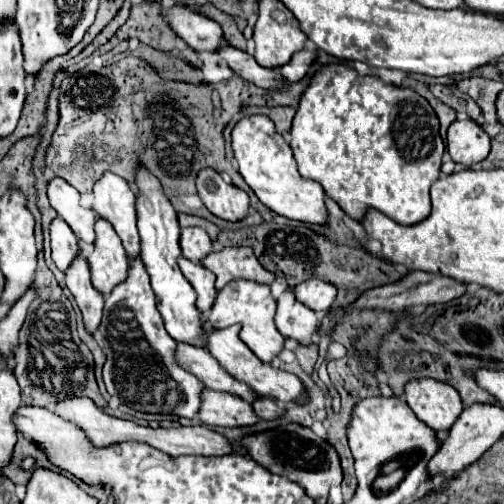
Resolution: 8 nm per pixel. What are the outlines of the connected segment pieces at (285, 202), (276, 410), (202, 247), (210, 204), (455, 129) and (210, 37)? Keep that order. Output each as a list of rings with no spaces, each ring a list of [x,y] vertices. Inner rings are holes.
[[[265,115],[245,117],[233,129],[233,151],[239,163],[239,173],[259,197],[259,201],[283,215],[287,219],[295,219],[311,225],[327,225],[327,207],[325,207],[325,191],[317,181],[305,179],[297,171],[297,163],[289,145],[275,131],[275,125]]]
[[[263,397],[263,401],[255,401],[253,405],[253,411],[259,419],[265,419],[265,421],[275,421],[279,417],[285,415],[285,409],[281,409],[273,399],[269,397]]]
[[[199,227],[181,229],[179,245],[181,245],[183,257],[189,259],[189,261],[193,261],[193,263],[199,263],[207,253],[213,251],[213,241],[211,241],[209,235],[207,235],[203,229],[199,229]]]
[[[203,169],[197,177],[197,191],[203,205],[219,219],[237,223],[247,217],[249,197],[245,191],[225,183],[213,169]]]
[[[463,117],[457,119],[447,133],[447,151],[455,163],[469,169],[487,159],[491,139],[475,121],[467,121],[467,117]]]
[[[171,7],[163,11],[163,17],[169,21],[171,29],[187,41],[195,51],[217,53],[225,41],[223,29],[205,15],[193,13],[187,7]]]

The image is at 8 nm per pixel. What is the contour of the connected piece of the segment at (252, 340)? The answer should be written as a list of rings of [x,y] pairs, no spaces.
[[[237,279],[237,281],[231,281],[227,285],[227,289],[219,291],[207,321],[211,323],[213,329],[223,329],[223,327],[231,327],[235,323],[241,323],[241,335],[239,335],[241,341],[263,363],[271,363],[271,359],[283,349],[283,343],[285,343],[285,337],[275,327],[275,311],[277,311],[277,301],[271,295],[269,285]]]

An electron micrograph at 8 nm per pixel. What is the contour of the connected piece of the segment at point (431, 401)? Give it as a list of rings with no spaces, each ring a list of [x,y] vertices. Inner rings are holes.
[[[435,379],[411,381],[405,389],[405,399],[419,421],[435,433],[449,431],[463,411],[459,393],[451,385]]]

